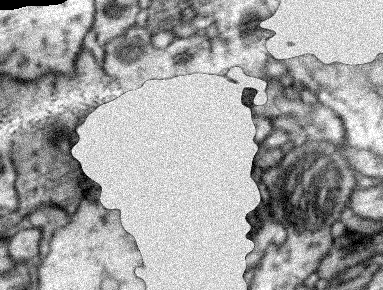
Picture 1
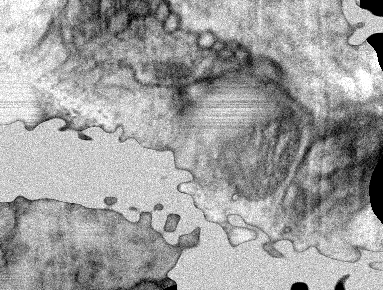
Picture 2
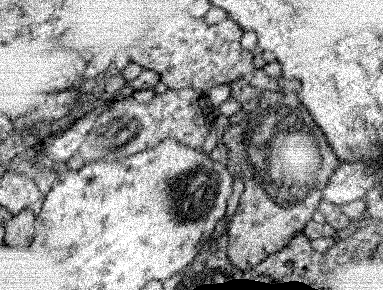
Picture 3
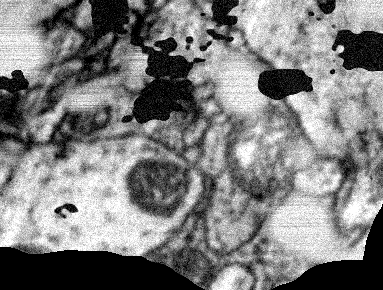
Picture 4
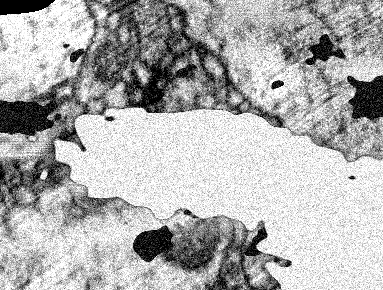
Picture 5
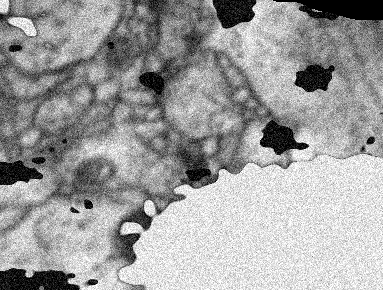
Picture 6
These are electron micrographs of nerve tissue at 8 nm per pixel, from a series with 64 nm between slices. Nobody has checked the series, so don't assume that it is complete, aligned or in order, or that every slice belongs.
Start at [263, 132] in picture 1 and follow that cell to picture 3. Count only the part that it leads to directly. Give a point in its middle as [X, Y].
[217, 95]

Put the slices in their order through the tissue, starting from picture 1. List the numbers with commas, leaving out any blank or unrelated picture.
1, 2, 3, 4, 5, 6

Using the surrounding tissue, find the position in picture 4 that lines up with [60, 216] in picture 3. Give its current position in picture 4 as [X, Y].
[31, 180]

